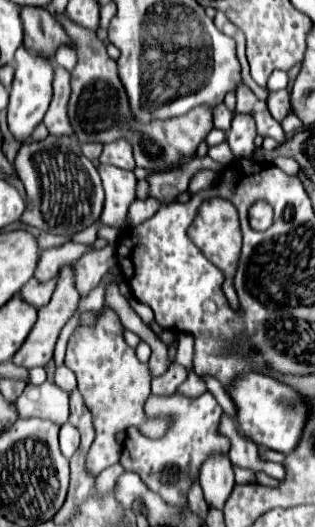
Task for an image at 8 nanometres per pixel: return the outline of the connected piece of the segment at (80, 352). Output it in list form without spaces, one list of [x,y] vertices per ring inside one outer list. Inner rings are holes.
[[[103,307],[103,315],[89,329],[77,329],[69,343],[65,365],[77,375],[79,391],[85,399],[85,405],[93,413],[95,423],[95,441],[87,453],[87,473],[97,477],[105,467],[113,465],[121,457],[121,447],[115,441],[115,435],[127,427],[139,425],[145,419],[145,399],[151,393],[151,371],[147,363],[141,363],[135,355],[135,349],[129,347],[123,339],[123,327],[119,317]]]

